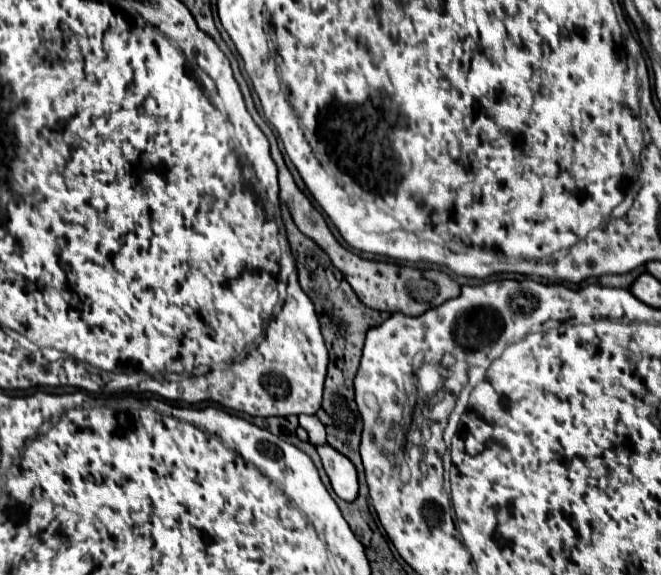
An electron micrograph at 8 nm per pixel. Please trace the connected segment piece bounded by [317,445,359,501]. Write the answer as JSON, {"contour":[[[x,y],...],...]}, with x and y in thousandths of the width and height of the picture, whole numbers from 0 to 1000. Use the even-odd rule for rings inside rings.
{"contour":[[[483,774],[480,784],[483,784],[489,812],[498,826],[504,854],[519,871],[534,871],[540,864],[540,850],[543,850],[537,809],[522,791],[516,791],[510,781],[504,781],[501,774]]]}

